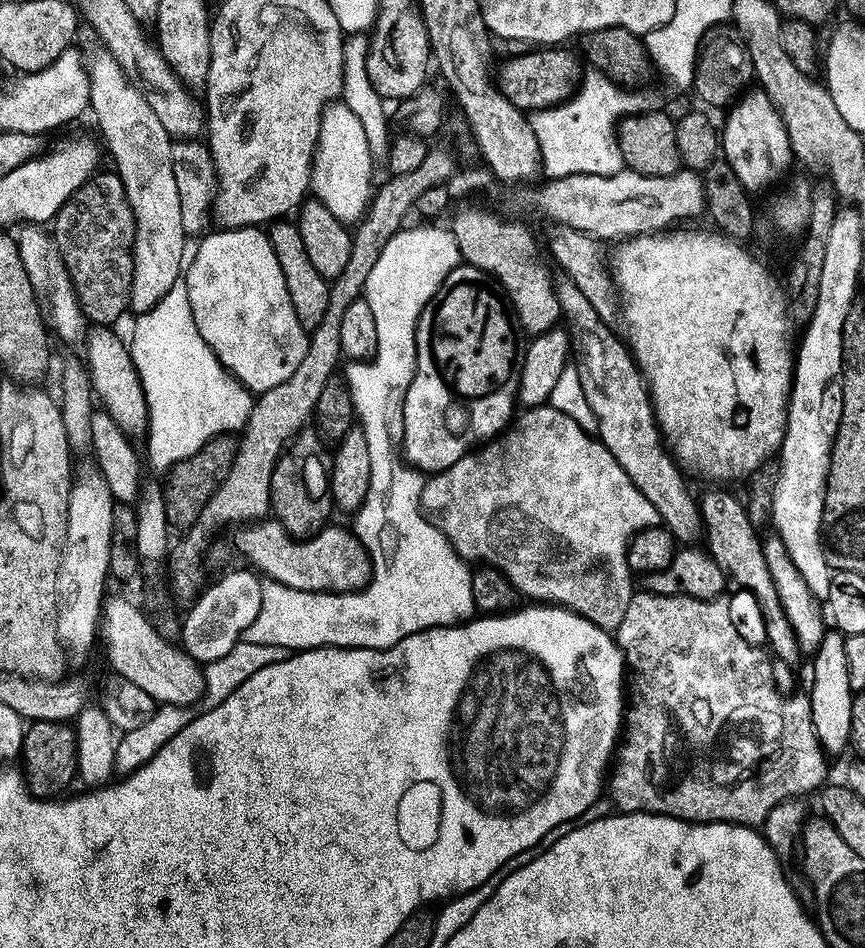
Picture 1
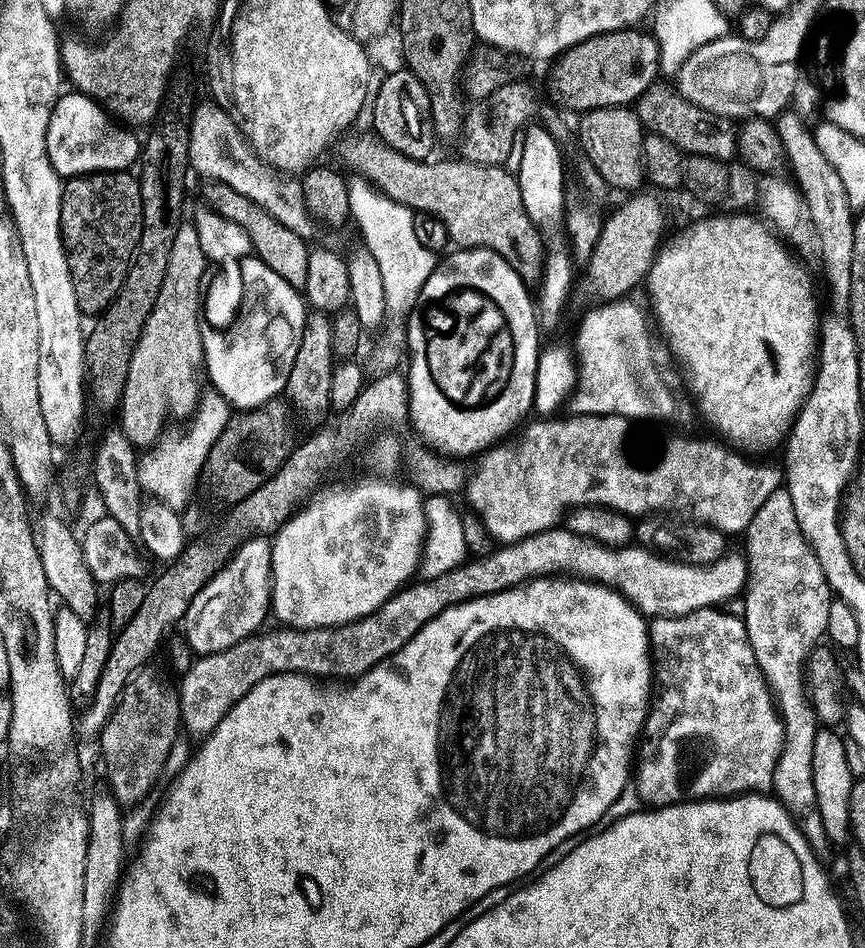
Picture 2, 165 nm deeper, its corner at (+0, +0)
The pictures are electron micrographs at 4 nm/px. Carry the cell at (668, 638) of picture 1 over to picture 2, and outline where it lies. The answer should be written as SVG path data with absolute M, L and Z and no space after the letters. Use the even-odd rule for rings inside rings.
M715 607L715 608L703 608L703 609L702 609L702 610L694 610L694 611L693 611L693 612L691 612L691 613L690 613L690 614L686 614L686 615L685 615L685 616L657 616L657 617L655 617L655 619L653 619L653 620L652 620L652 621L651 621L651 623L649 623L649 624L648 624L648 647L649 647L649 649L650 649L650 659L651 659L651 662L652 662L652 675L653 675L653 677L654 677L654 695L653 695L653 696L652 696L652 697L651 697L651 700L650 700L650 707L649 707L649 710L648 710L648 715L647 715L647 716L645 716L645 718L644 718L644 727L643 727L643 729L642 729L642 731L641 731L641 733L640 733L640 735L639 735L639 737L638 737L638 751L637 751L637 752L636 752L636 753L635 753L635 756L634 756L634 783L635 783L635 786L636 786L636 788L637 788L637 793L638 793L638 794L639 794L639 795L640 795L640 799L641 799L641 801L643 801L643 803L644 803L644 804L645 804L645 805L648 805L648 806L663 806L663 805L665 805L665 804L683 804L683 803L685 803L685 802L691 802L691 801L694 801L694 800L714 800L714 799L717 799L717 798L731 798L731 797L734 797L734 796L743 796L743 795L745 795L745 794L764 794L764 793L767 793L767 792L768 792L768 791L769 791L769 789L771 789L771 787L772 787L772 779L773 779L773 778L774 778L774 772L775 772L775 764L776 764L776 763L777 763L777 762L778 762L778 760L779 760L779 756L780 756L780 755L781 755L781 754L782 754L782 752L783 752L783 748L784 748L784 723L782 723L782 722L781 722L781 720L780 720L780 713L779 713L779 711L778 711L778 709L777 709L777 706L776 706L776 701L775 701L775 700L773 700L773 699L772 699L772 694L771 694L771 692L769 692L769 691L768 691L768 683L767 683L767 682L765 682L765 681L764 681L764 675L763 675L763 674L761 674L761 672L760 672L760 667L759 667L759 666L758 666L758 662L757 662L757 661L756 661L756 659L755 659L755 658L754 658L754 650L753 650L753 649L752 649L752 647L751 647L751 646L750 646L750 642L749 642L749 641L748 641L748 635L747 635L747 634L746 634L746 626L745 626L745 625L744 625L744 622L743 622L743 619L741 619L741 617L740 617L740 616L739 616L739 615L736 615L736 616L731 616L731 614L730 614L730 613L728 613L728 612L724 612L724 611L728 611L728 610L721 610L721 609L720 609L720 608L719 608L719 607Z

